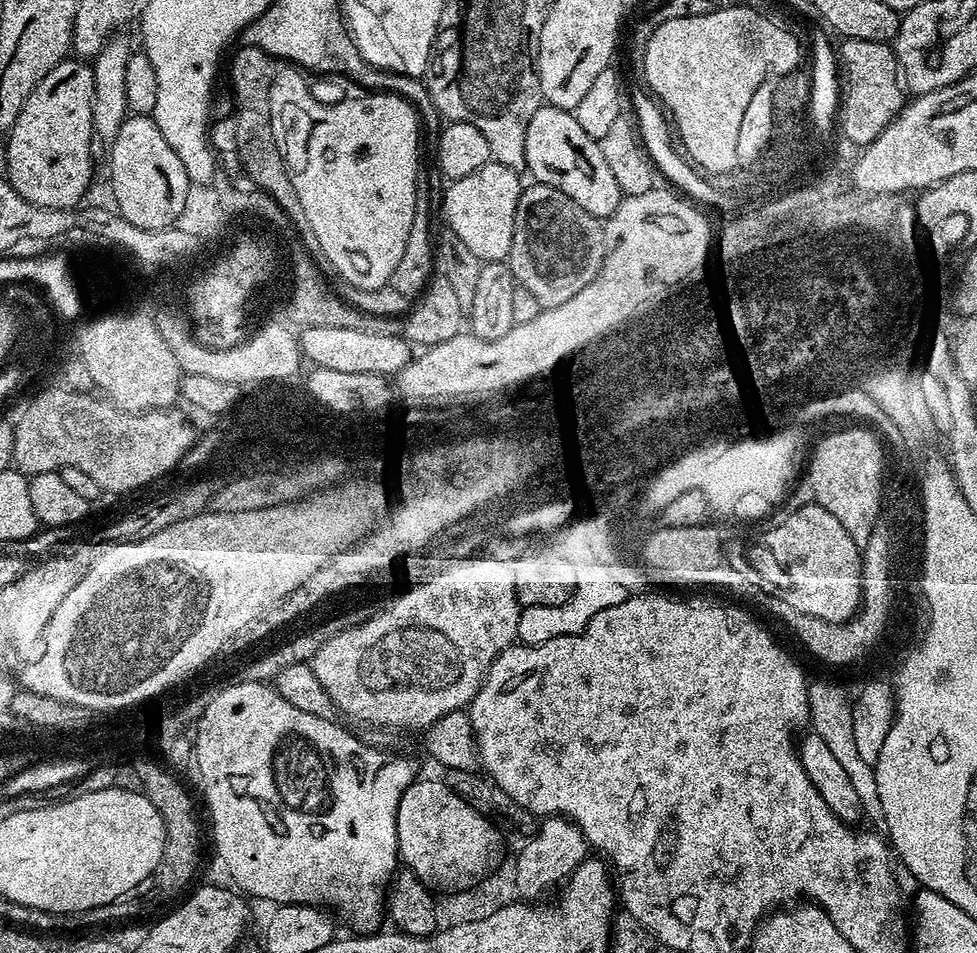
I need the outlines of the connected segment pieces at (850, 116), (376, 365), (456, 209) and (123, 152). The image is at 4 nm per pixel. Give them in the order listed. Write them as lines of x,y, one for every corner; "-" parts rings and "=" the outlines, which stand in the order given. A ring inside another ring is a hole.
844,40
838,48
839,79
842,87
839,89
838,132
845,136
852,146
863,146
874,142
882,130
891,124
904,109
906,92
902,87
902,77
896,67
896,54
887,43
866,42
865,40
=
326,325
326,326
314,326
313,328
307,328
305,327
304,331
300,333
300,346
303,350
303,355
307,357
307,359
311,362
313,365
320,366
320,367
329,367
330,370
338,370
342,371
343,373
353,373
357,372
358,374
366,374
367,372
376,372
378,375
383,376
385,378
393,377
397,372
401,372
402,369
404,369
405,366
408,365
414,358
414,350
413,345
409,343
407,339
403,335
400,334
394,334
394,333
388,333
385,330
379,330
379,332
371,332
371,327
365,326
362,329
348,329
348,328
339,328
338,326
334,325
=
489,162
474,170
474,174
466,174
466,178
458,178
447,185
449,188
444,196
444,216
448,219
453,234
461,240
459,243
469,248
481,262
504,262
508,259
515,236
516,211
522,191
522,183
516,176
519,176
517,169
=
132,114
122,122
118,134
110,141
112,161
108,168
112,171
112,196
116,199
115,211
124,216
127,222
144,230
162,230
175,225
176,219
185,207
186,196
190,193
190,181
182,158
174,152
170,142
158,130
156,121
148,114

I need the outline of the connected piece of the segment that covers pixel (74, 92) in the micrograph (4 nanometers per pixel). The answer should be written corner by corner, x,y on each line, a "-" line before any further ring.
65,58
26,98
12,131
7,133
9,168
6,179
14,190
38,207
75,209
92,184
92,144
94,145
94,74
91,63
80,58

